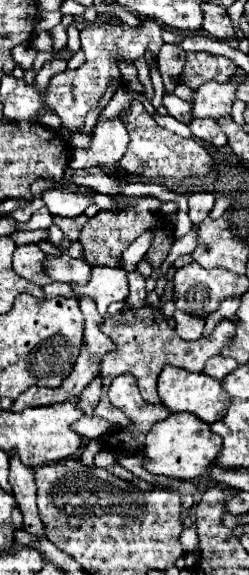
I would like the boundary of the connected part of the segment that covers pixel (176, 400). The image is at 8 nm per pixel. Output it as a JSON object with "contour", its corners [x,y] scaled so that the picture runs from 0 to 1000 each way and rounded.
{"contour":[[[667,637],[643,654],[635,654],[635,685],[651,703],[683,713],[683,717],[763,717],[787,720],[803,730],[819,730],[827,737],[851,737],[884,727],[908,723],[908,713],[924,706],[924,689],[900,682],[884,661],[827,654],[827,650],[787,650],[787,647],[755,647],[707,637]]]}

